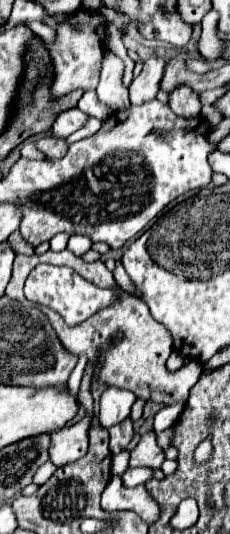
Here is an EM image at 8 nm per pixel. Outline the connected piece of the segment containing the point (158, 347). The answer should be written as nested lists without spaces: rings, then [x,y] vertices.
[[[121,298],[117,304],[99,310],[97,314],[93,314],[91,318],[87,318],[85,322],[81,322],[77,326],[67,326],[65,320],[55,310],[51,310],[47,306],[37,306],[37,308],[41,308],[41,312],[45,312],[59,342],[63,344],[63,348],[67,352],[71,352],[75,356],[79,356],[83,352],[87,356],[87,362],[93,364],[93,368],[99,368],[97,382],[101,382],[105,386],[119,386],[119,388],[131,390],[137,398],[141,398],[145,402],[153,400],[155,404],[169,406],[169,404],[185,404],[189,398],[189,390],[193,388],[195,380],[199,380],[201,364],[197,364],[197,362],[185,364],[177,372],[169,372],[165,368],[165,360],[169,358],[171,346],[173,346],[171,334],[167,332],[167,328],[163,324],[159,324],[159,322],[155,322],[155,318],[151,318],[151,312],[147,310],[147,304],[141,298]]]

